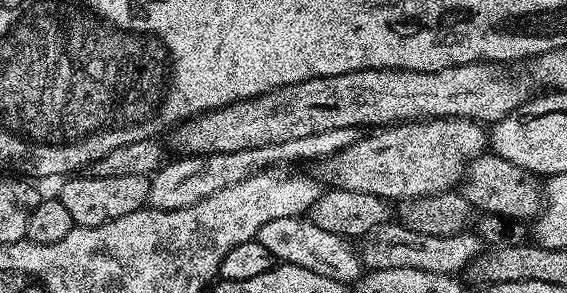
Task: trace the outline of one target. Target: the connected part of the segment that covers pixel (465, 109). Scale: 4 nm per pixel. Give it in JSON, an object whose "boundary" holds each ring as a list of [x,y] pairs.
{"boundary":[[[490,62],[461,64],[435,72],[404,72],[396,68],[361,68],[359,72],[336,74],[324,78],[308,78],[302,82],[280,86],[256,98],[238,100],[211,112],[201,112],[183,120],[169,133],[174,143],[175,153],[208,155],[212,152],[236,152],[252,147],[262,147],[268,143],[286,142],[292,138],[303,138],[321,131],[335,130],[340,127],[389,126],[399,122],[409,122],[423,118],[449,118],[461,116],[464,120],[476,120],[483,126],[492,126],[512,110],[525,104],[528,99],[526,88],[518,80],[505,80],[500,73],[494,72],[495,65]]]}

